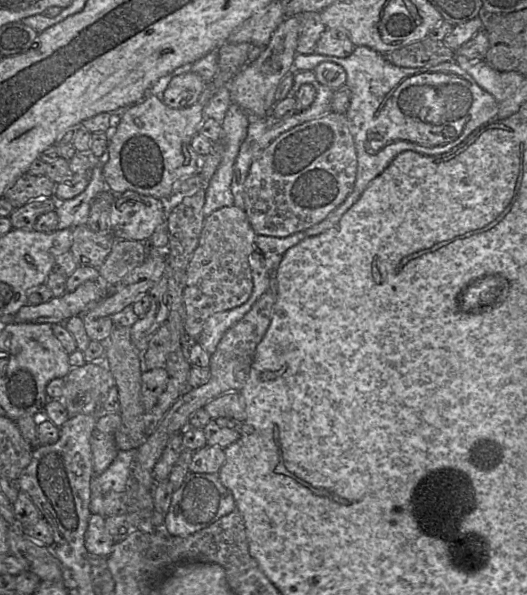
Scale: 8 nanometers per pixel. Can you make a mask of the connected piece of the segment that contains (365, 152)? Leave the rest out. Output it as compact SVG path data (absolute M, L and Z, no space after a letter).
M355 46L346 58L296 53L293 71L314 71L322 62L340 65L347 75L345 85L350 90L350 102L345 115L357 154L354 188L324 220L304 231L286 237L256 235L254 251L249 256L253 278L252 294L244 304L215 313L206 320L197 341L209 355L215 352L225 332L239 322L264 293L273 290L274 275L285 252L302 240L334 227L370 182L399 153L413 151L435 156L448 152L475 130L495 119L498 113L498 104L493 95L482 89L455 61L422 68L398 67L367 46Z

